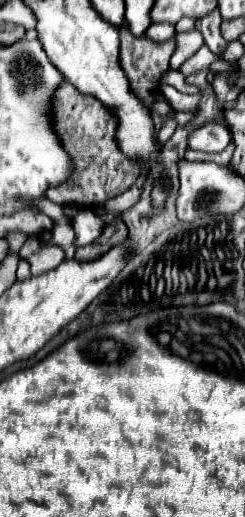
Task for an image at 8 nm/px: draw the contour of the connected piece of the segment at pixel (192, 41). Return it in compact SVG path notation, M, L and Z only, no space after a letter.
M191 30L191 32L183 32L183 34L177 34L177 50L175 54L171 56L171 68L173 70L179 70L179 66L191 58L201 46L203 46L203 36L199 30Z

